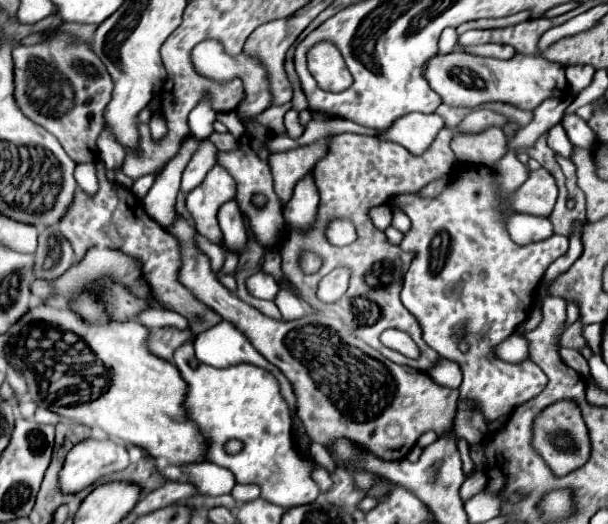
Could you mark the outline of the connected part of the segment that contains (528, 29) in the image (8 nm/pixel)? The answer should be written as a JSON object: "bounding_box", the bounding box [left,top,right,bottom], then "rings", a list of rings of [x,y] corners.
{"bounding_box":[459,19,539,53],"rings":[[[527,19],[513,27],[503,29],[473,29],[459,37],[459,41],[475,41],[477,43],[503,43],[515,47],[517,53],[535,53],[539,35],[537,35],[539,21]]]}

